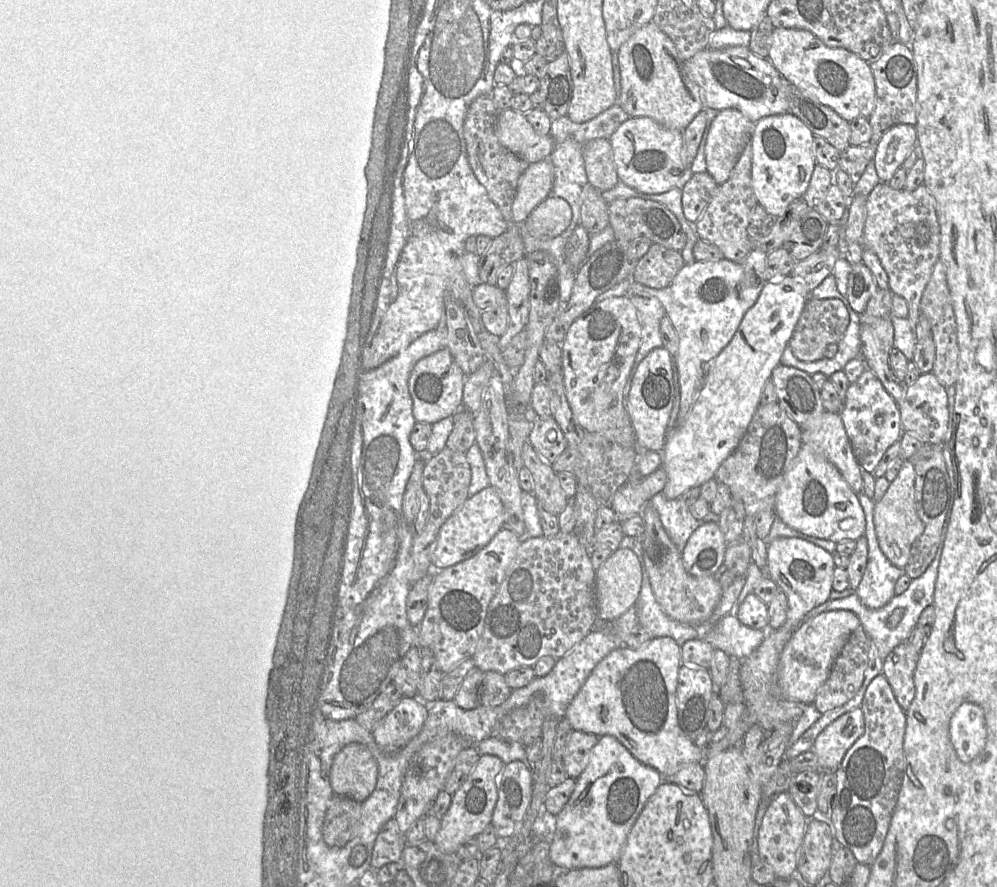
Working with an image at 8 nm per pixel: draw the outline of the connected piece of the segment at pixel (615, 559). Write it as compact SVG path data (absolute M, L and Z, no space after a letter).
M618 548L596 570L595 596L600 622L614 622L635 606L642 586L642 567L632 549Z

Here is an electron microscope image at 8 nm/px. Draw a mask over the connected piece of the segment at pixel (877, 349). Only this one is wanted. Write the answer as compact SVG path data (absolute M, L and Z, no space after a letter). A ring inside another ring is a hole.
M860 315L861 356L883 387L898 403L907 390L907 385L893 373L889 353L894 346L894 328L890 317Z

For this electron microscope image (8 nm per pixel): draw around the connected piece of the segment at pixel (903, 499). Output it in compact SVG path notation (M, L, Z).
M904 460L897 477L874 508L875 532L881 551L896 567L904 569L910 558L911 546L923 533L924 524L916 513L915 471L910 460Z

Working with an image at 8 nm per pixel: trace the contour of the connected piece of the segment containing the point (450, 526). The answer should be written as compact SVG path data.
M491 485L469 497L442 525L431 555L432 569L445 569L465 561L483 547L505 527L505 509Z

